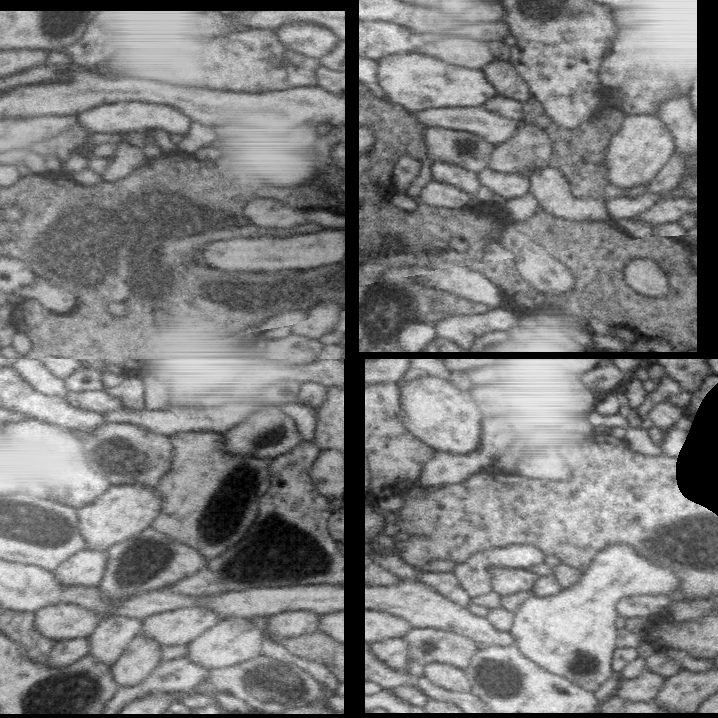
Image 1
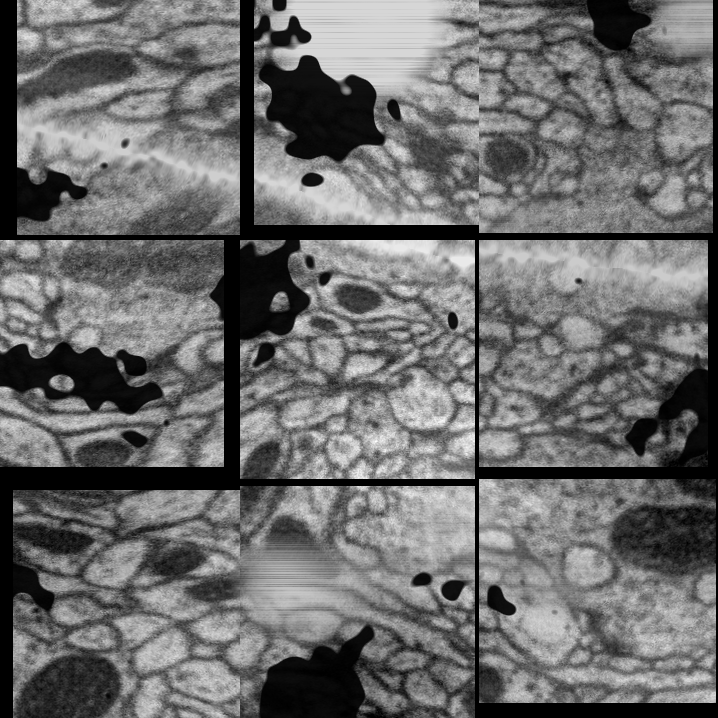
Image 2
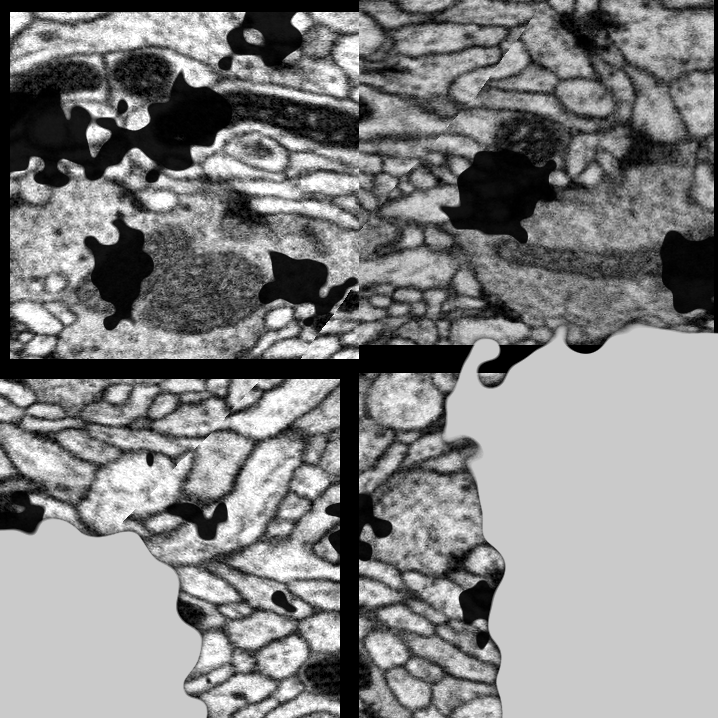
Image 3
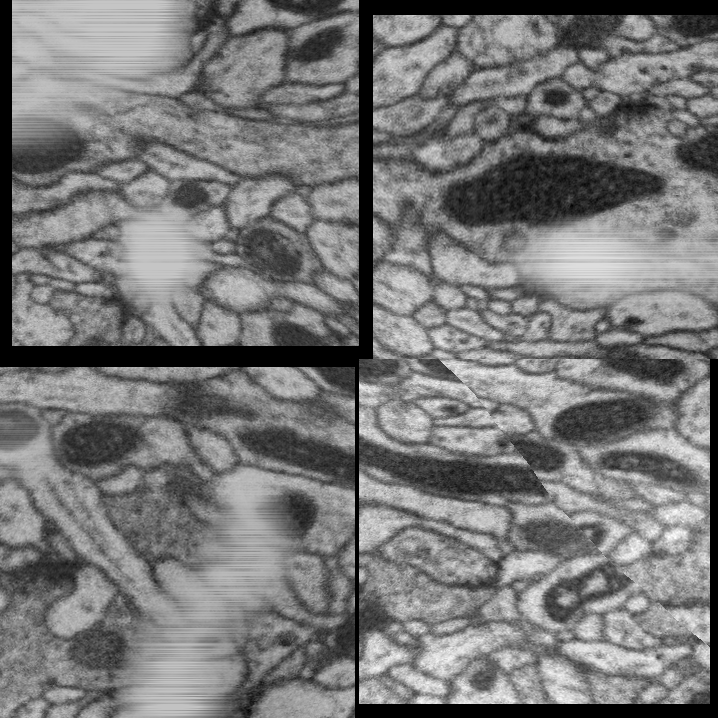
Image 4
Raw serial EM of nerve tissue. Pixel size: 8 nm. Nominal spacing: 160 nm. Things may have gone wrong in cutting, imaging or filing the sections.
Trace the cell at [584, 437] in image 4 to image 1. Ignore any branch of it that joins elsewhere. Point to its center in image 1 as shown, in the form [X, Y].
[505, 78]

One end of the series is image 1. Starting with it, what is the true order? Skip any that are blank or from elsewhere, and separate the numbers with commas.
1, 2, 3, 4

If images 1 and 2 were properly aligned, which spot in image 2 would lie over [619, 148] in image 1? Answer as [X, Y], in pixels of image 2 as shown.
[651, 137]

